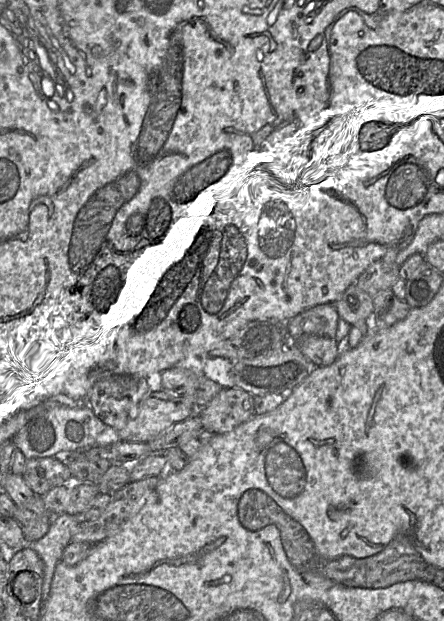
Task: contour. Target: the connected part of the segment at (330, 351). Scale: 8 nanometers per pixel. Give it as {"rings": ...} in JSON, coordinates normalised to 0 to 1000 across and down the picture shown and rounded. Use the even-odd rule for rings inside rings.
{"rings":[[[689,539],[678,543],[667,556],[703,585],[703,593],[741,589],[761,576],[759,551],[750,544]]]}

